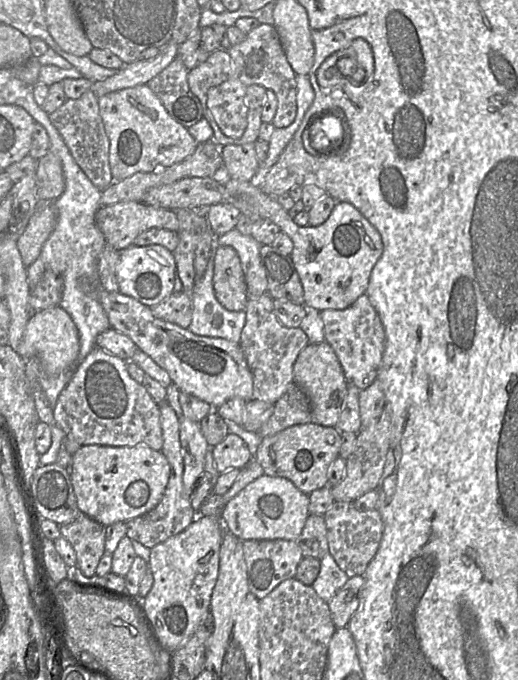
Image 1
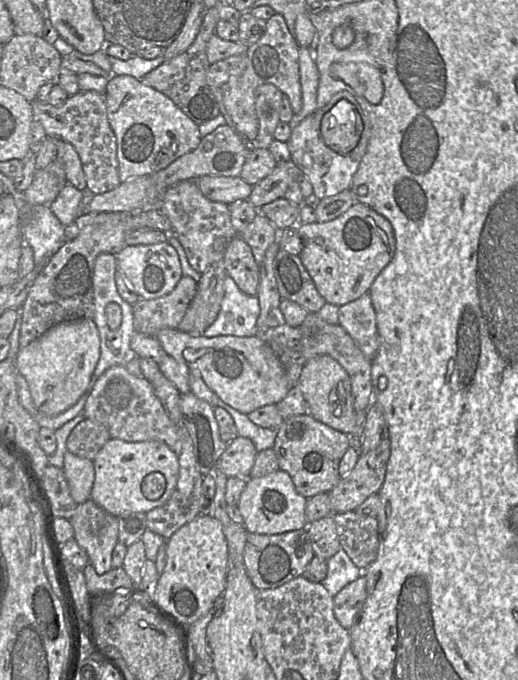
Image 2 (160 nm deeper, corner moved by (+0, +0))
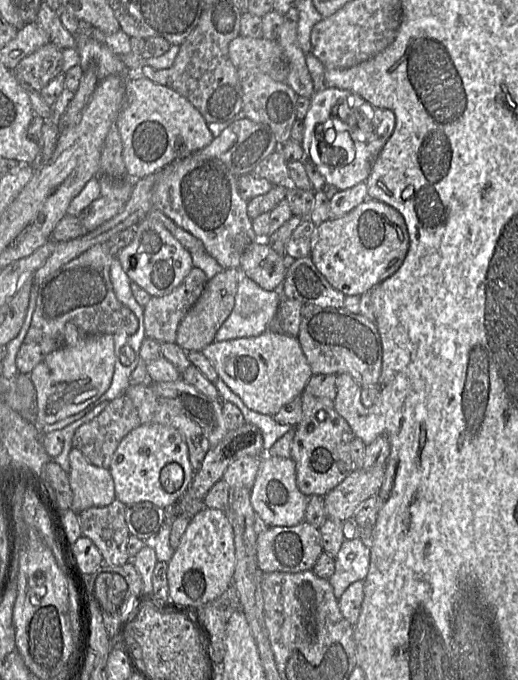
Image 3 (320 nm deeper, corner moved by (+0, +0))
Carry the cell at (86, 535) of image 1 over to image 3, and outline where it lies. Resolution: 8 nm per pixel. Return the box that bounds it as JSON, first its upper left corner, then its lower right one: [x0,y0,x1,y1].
[78,499,130,566]

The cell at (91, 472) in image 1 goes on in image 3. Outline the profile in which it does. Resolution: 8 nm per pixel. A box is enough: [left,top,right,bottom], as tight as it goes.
[108,424,195,508]

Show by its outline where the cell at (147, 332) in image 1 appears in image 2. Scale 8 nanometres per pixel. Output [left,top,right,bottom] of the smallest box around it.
[155,328,291,415]

